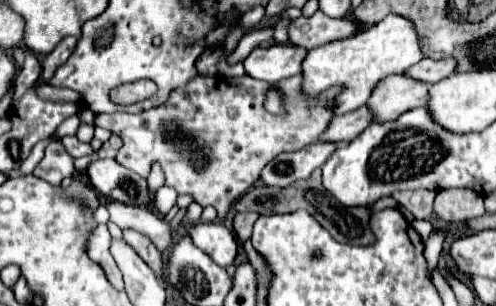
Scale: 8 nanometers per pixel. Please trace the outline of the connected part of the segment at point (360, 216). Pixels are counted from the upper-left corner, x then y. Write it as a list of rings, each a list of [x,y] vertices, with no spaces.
[[[317,169],[309,179],[295,181],[285,189],[279,187],[267,187],[259,185],[249,189],[239,201],[233,203],[235,211],[255,211],[261,215],[271,215],[271,213],[293,213],[297,209],[305,209],[311,213],[329,233],[335,241],[339,243],[349,243],[349,245],[369,245],[373,239],[373,233],[369,229],[369,215],[371,211],[367,207],[345,207],[339,201],[331,197],[321,185],[321,169]]]

